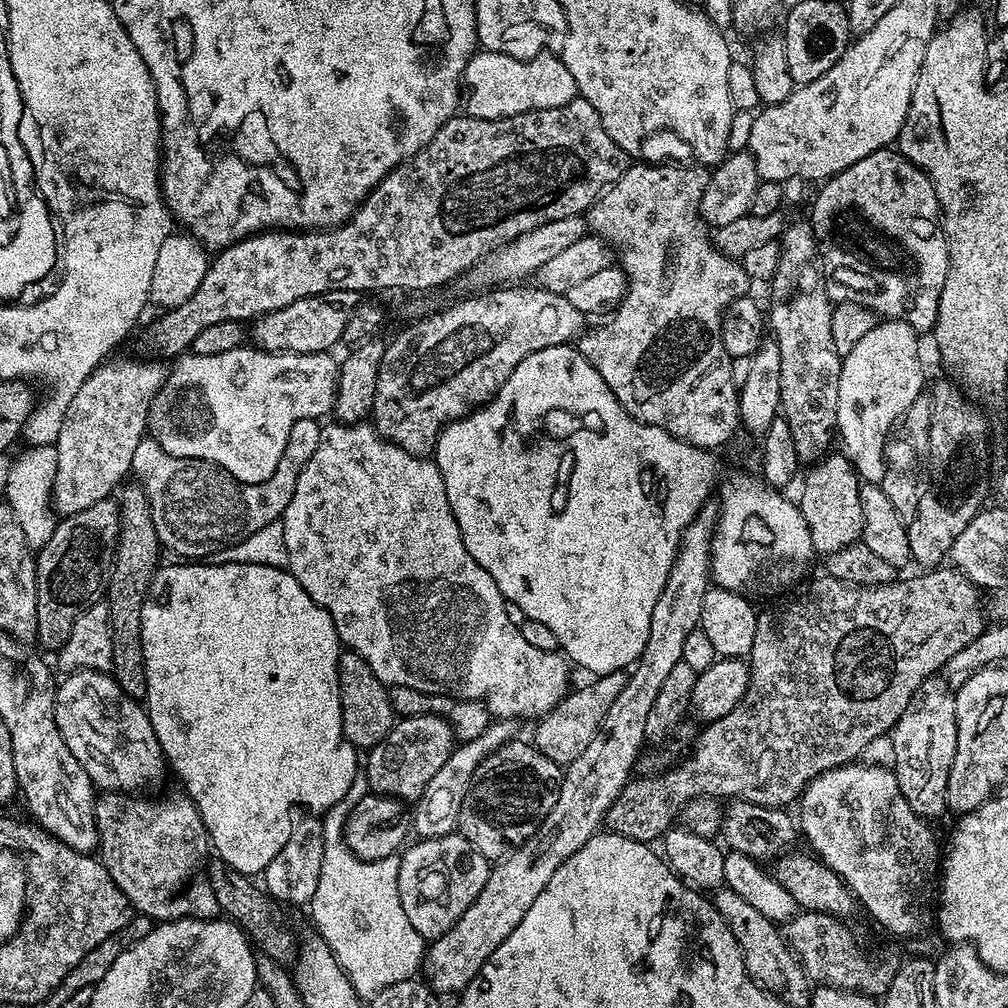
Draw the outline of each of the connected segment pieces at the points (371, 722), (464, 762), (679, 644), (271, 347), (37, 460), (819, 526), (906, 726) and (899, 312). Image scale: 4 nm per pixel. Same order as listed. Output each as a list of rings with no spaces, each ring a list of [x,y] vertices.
[[[344,650],[338,662],[338,690],[342,702],[342,730],[344,737],[357,750],[370,750],[390,734],[397,719],[396,711],[390,706],[389,685],[384,684],[370,670],[370,666],[357,652]]]
[[[497,719],[488,725],[485,732],[478,734],[478,738],[457,743],[453,747],[450,758],[446,758],[445,764],[442,765],[442,770],[438,770],[438,774],[430,778],[426,790],[422,790],[419,800],[415,801],[414,811],[410,816],[410,828],[419,839],[429,840],[439,836],[450,836],[457,831],[462,802],[466,802],[468,788],[472,785],[478,766],[487,756],[494,754],[494,750],[517,739],[516,727],[518,724],[515,720]]]
[[[709,502],[684,529],[674,566],[658,602],[654,602],[654,614],[650,614],[646,646],[628,672],[622,694],[618,694],[614,706],[606,710],[606,718],[600,723],[594,742],[590,742],[590,746],[586,746],[586,750],[563,769],[558,802],[554,802],[550,814],[546,814],[536,833],[522,847],[508,853],[489,871],[482,894],[474,898],[455,926],[427,945],[422,976],[433,992],[463,992],[464,987],[480,973],[490,954],[510,938],[510,930],[526,918],[526,910],[530,910],[534,898],[546,890],[546,882],[550,882],[554,870],[601,831],[604,815],[628,784],[645,747],[644,731],[650,706],[654,706],[654,698],[658,698],[658,690],[662,690],[662,682],[666,682],[670,670],[682,663],[686,638],[700,627],[702,602],[710,587],[712,538],[716,535],[717,519],[717,505]]]
[[[334,290],[327,294],[298,298],[282,310],[257,316],[250,328],[250,340],[255,347],[266,352],[328,352],[342,341],[342,330],[350,322],[350,314],[362,303],[361,293],[354,290]]]
[[[51,444],[31,445],[25,449],[8,470],[3,499],[14,511],[14,518],[20,523],[28,544],[39,550],[53,536],[58,523],[51,507],[54,475],[57,474],[57,450]]]
[[[828,454],[819,462],[813,463],[804,480],[804,489],[798,495],[802,518],[810,530],[813,553],[827,554],[837,552],[846,546],[857,543],[864,530],[862,518],[862,498],[860,497],[861,479],[852,469],[847,456]]]
[[[943,679],[926,680],[906,706],[902,718],[898,718],[890,735],[897,755],[894,767],[896,781],[906,802],[910,802],[910,810],[925,818],[945,815],[948,807],[946,790],[950,766],[954,766],[954,754],[958,746],[956,698],[953,689]]]
[[[891,147],[880,148],[874,154],[854,162],[852,168],[847,168],[819,185],[820,193],[812,204],[810,223],[816,236],[824,236],[828,228],[832,228],[832,220],[856,200],[856,208],[872,220],[872,224],[880,224],[884,232],[892,232],[908,252],[916,252],[916,260],[876,260],[876,268],[888,268],[888,272],[880,272],[880,296],[876,296],[876,307],[873,313],[884,318],[904,320],[915,328],[917,333],[935,329],[936,315],[938,314],[938,298],[942,298],[942,286],[946,282],[948,273],[948,243],[944,237],[944,229],[940,218],[940,203],[934,194],[934,186],[930,182],[927,172],[911,164],[898,150]]]

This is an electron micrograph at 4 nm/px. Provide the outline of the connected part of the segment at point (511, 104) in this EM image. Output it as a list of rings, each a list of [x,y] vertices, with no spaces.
[[[477,50],[468,60],[462,84],[466,89],[467,115],[487,120],[566,106],[578,96],[574,77],[570,70],[566,70],[563,59],[548,50],[539,52],[529,60]]]

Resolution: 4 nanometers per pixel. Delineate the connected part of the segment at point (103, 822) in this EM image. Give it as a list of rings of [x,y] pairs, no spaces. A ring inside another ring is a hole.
[[[104,790],[97,795],[96,809],[94,810],[94,818],[98,826],[98,838],[100,839],[100,846],[98,849],[98,859],[107,870],[108,876],[114,878],[114,882],[118,886],[118,890],[122,890],[126,894],[126,898],[132,903],[133,909],[137,913],[146,915],[153,920],[153,922],[167,922],[170,920],[214,920],[221,915],[220,907],[218,906],[218,898],[214,894],[214,890],[210,886],[207,875],[202,874],[196,867],[205,859],[204,844],[209,843],[210,837],[206,826],[202,822],[200,812],[196,809],[196,803],[189,800],[187,795],[180,794],[177,800],[147,800],[147,795],[144,794],[129,794],[123,790]]]

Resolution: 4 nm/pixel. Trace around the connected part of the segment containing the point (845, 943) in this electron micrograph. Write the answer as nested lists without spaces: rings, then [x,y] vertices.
[[[801,911],[783,925],[782,935],[792,953],[800,959],[809,981],[819,982],[830,988],[846,988],[866,996],[882,998],[890,986],[892,976],[899,970],[901,957],[867,956],[852,937],[843,919],[827,916],[825,912]]]

